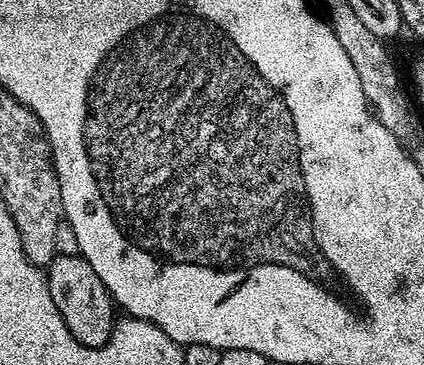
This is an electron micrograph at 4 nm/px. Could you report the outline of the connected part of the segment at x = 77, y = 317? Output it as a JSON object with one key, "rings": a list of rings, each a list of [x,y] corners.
{"rings":[[[58,254],[47,267],[51,300],[73,336],[85,346],[102,346],[113,334],[115,303],[95,268],[80,254]]]}

